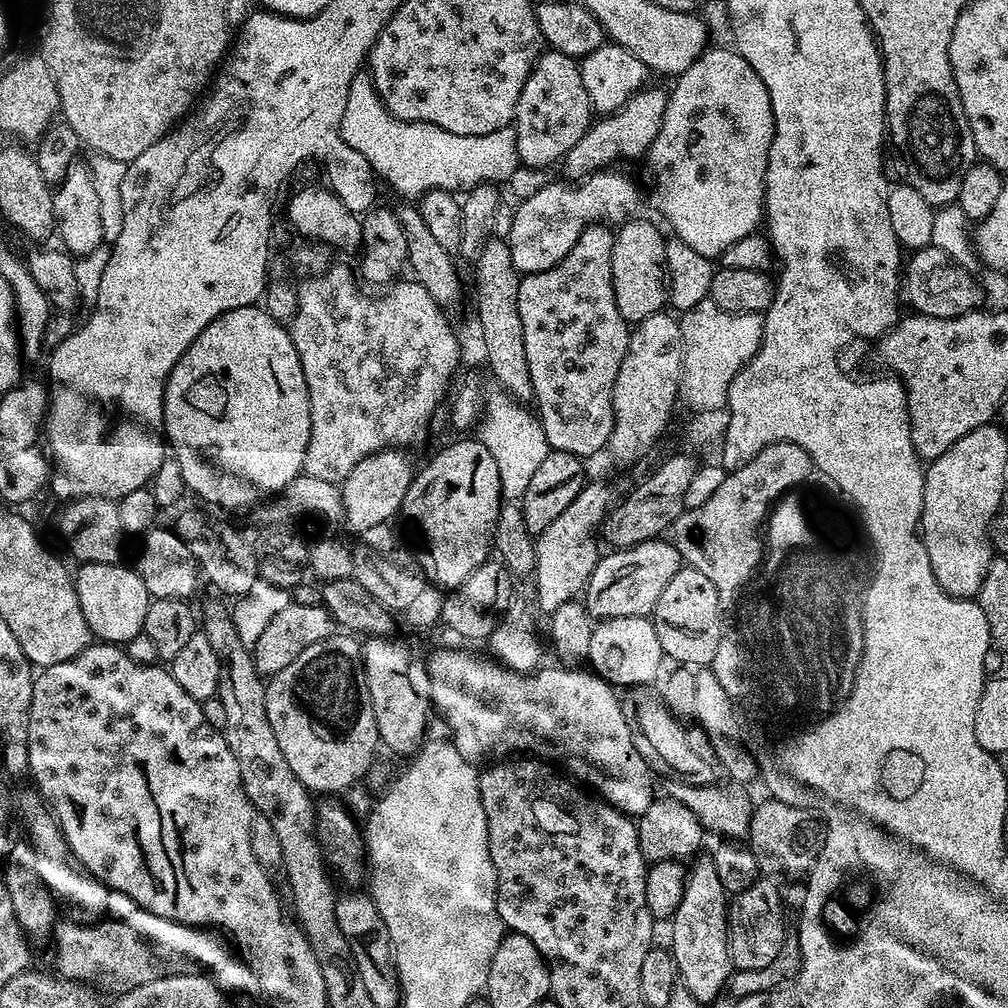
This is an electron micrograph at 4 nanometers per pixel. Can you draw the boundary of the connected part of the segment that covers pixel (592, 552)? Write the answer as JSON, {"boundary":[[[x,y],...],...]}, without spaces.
{"boundary":[[[585,483],[584,489],[578,494],[578,498],[574,498],[574,502],[570,502],[570,506],[566,506],[566,510],[562,510],[562,514],[558,514],[558,518],[554,520],[548,529],[539,533],[536,540],[534,581],[536,580],[536,604],[544,611],[544,614],[552,613],[555,608],[562,606],[562,602],[577,599],[584,589],[588,587],[588,579],[598,559],[596,536],[598,540],[598,533],[601,531],[602,525],[613,507],[614,499],[612,500],[612,488],[610,485]]]}

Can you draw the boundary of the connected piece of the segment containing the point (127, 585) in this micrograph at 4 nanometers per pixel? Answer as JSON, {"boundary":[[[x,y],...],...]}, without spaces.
{"boundary":[[[94,562],[93,564],[81,563],[80,569],[75,569],[74,579],[76,581],[76,593],[78,594],[78,606],[86,618],[86,626],[92,631],[93,637],[97,641],[117,646],[127,646],[132,638],[143,633],[146,622],[146,610],[150,603],[150,597],[146,590],[146,582],[136,572],[135,567],[127,563],[103,564]]]}

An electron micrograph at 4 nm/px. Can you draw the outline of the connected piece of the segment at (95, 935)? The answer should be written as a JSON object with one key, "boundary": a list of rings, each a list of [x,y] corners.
{"boundary":[[[143,910],[130,914],[130,918],[104,918],[93,924],[96,925],[91,928],[88,924],[75,924],[72,920],[65,924],[64,921],[57,923],[54,929],[55,971],[63,979],[87,984],[101,993],[129,992],[134,990],[134,986],[158,982],[158,978],[211,970],[230,957],[229,945],[224,945],[212,933],[215,931],[204,926],[179,924],[168,918],[158,918],[156,914]]]}

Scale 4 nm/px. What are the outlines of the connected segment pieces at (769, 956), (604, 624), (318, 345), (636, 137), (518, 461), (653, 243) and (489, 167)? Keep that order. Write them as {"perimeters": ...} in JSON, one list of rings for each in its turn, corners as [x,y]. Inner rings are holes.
{"perimeters":[[[[768,878],[757,879],[746,890],[735,893],[728,905],[728,953],[732,959],[732,967],[736,970],[762,970],[762,966],[770,966],[774,958],[782,950],[786,933],[784,933],[784,912],[786,905],[782,899],[781,889],[775,888],[773,881]]],[[[647,616],[601,620],[590,634],[587,663],[591,671],[621,689],[624,687],[624,690],[631,690],[637,686],[651,685],[652,679],[661,675],[660,663],[665,663],[665,660],[664,651],[658,642],[658,634]]],[[[336,262],[323,275],[301,279],[297,312],[290,323],[294,350],[298,350],[298,362],[302,362],[310,394],[312,425],[303,475],[322,478],[322,482],[337,486],[344,483],[362,458],[426,439],[428,423],[444,395],[445,400],[449,395],[460,364],[460,340],[444,317],[445,309],[426,294],[421,284],[412,278],[401,279],[381,291],[381,296],[367,296],[356,285],[357,273],[353,269],[352,272]]],[[[645,87],[630,97],[618,111],[601,115],[589,127],[577,147],[571,148],[562,161],[562,167],[569,181],[583,180],[593,172],[611,169],[619,160],[636,160],[647,153],[649,146],[658,138],[662,118],[666,114],[669,93],[660,88]]],[[[503,390],[495,391],[483,397],[478,439],[484,443],[486,450],[490,450],[498,466],[501,497],[508,502],[520,502],[526,494],[526,486],[530,486],[530,478],[534,478],[538,466],[546,462],[550,451],[548,439],[539,419],[529,409],[528,413],[521,401],[515,400]]],[[[633,218],[619,227],[612,251],[614,302],[618,302],[618,314],[632,326],[650,314],[665,311],[669,303],[666,236],[650,221],[640,219]]],[[[364,70],[351,80],[340,136],[370,162],[381,181],[386,180],[402,197],[413,200],[420,199],[430,189],[464,192],[481,183],[502,184],[520,166],[513,125],[504,125],[490,134],[460,135],[433,123],[400,120],[388,112],[372,84],[371,75]]]]}

